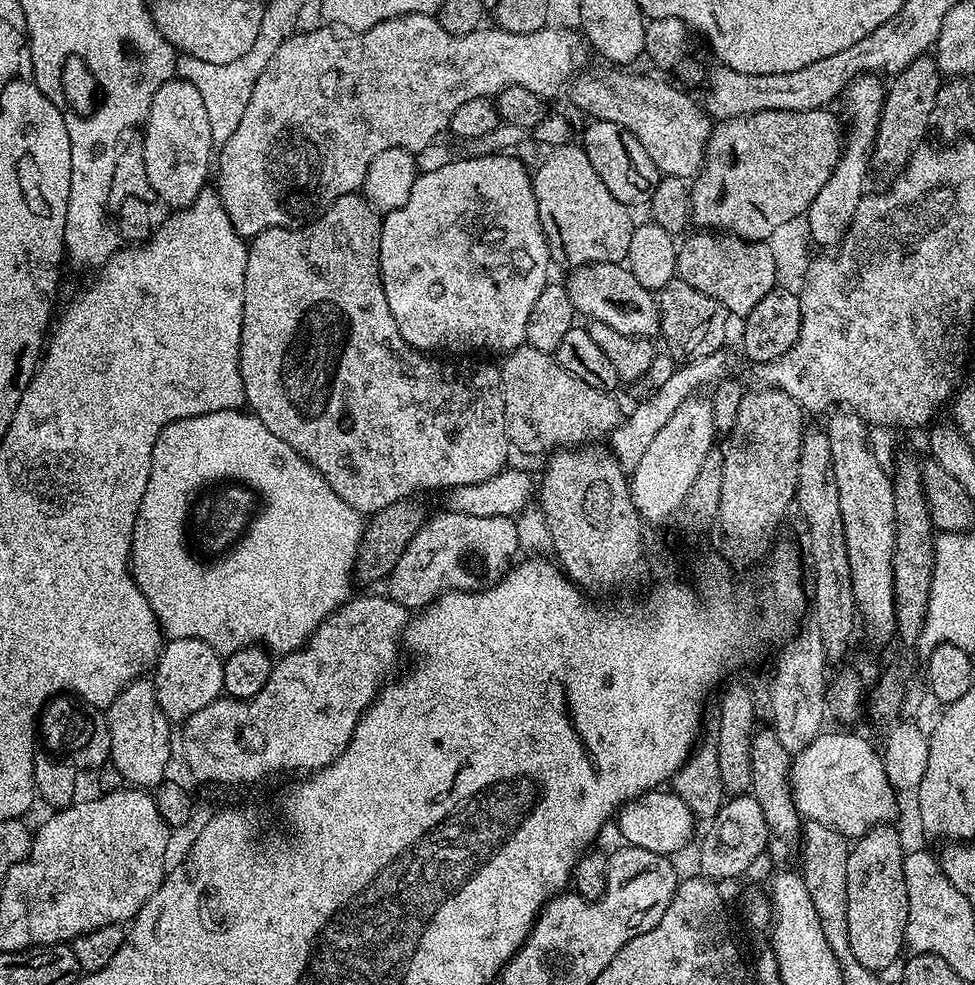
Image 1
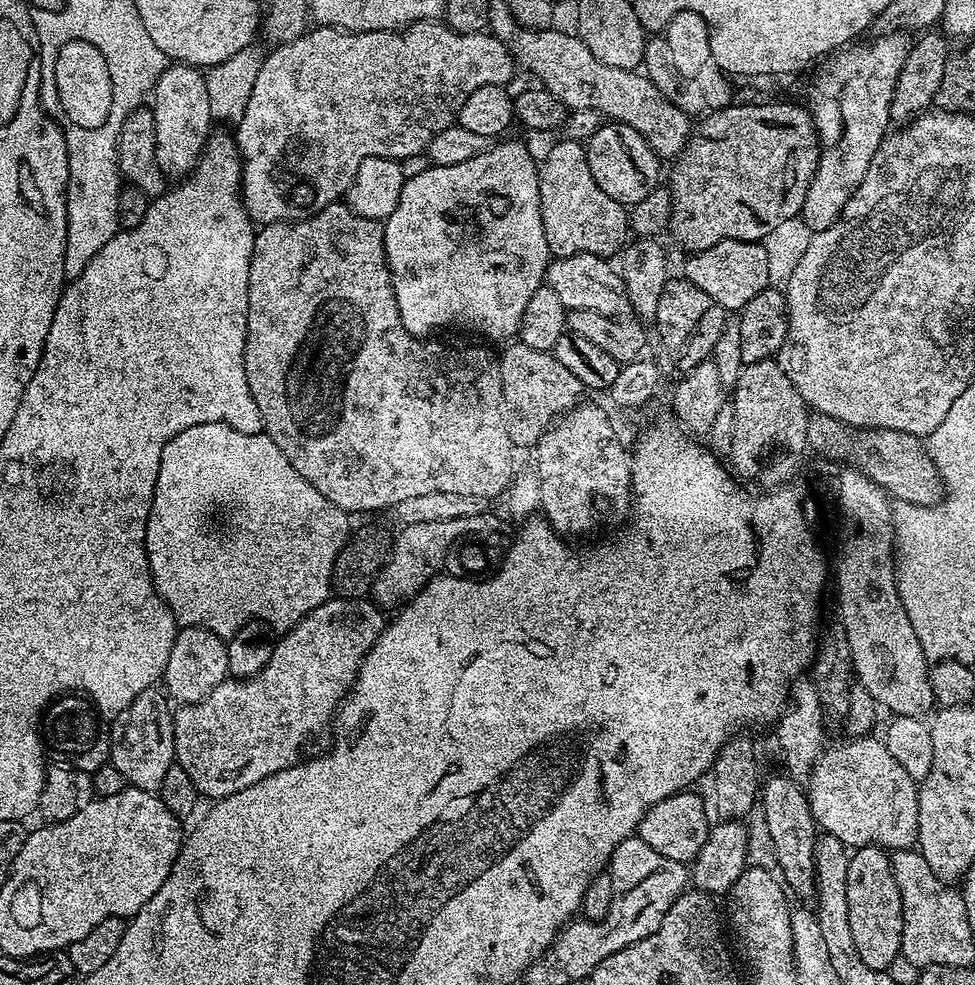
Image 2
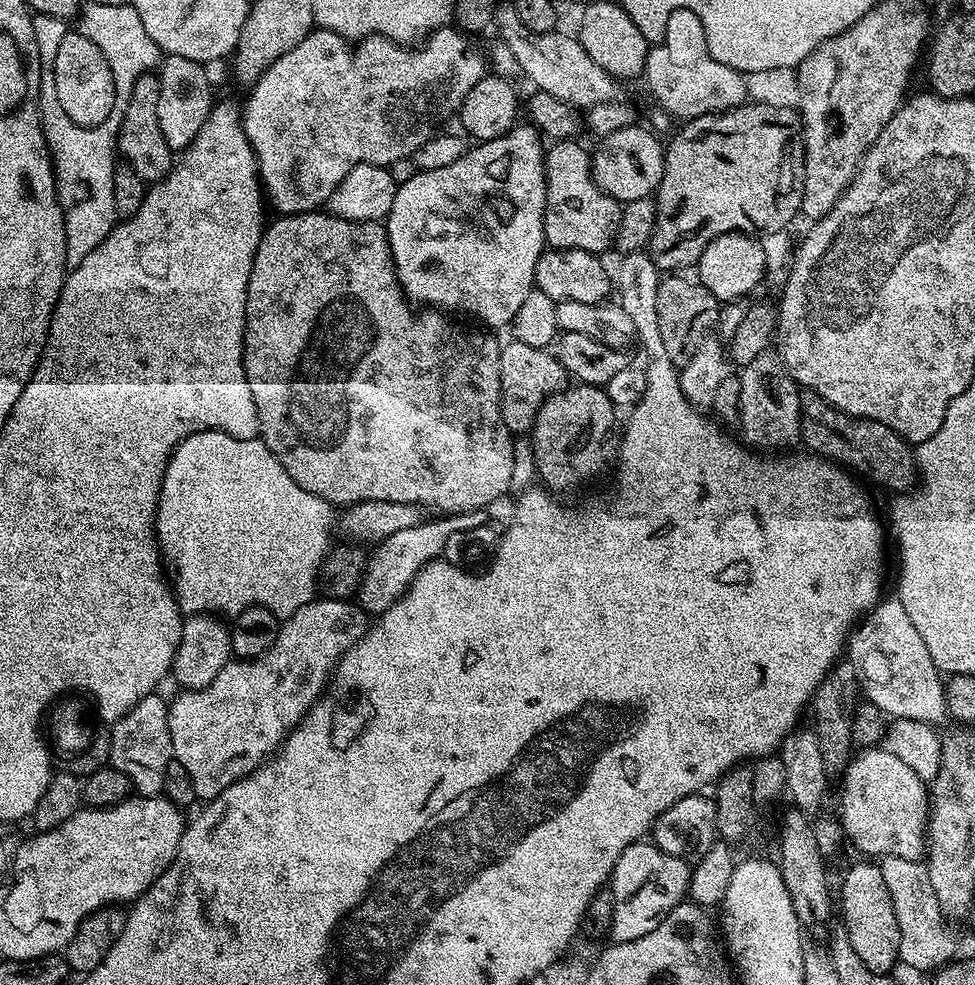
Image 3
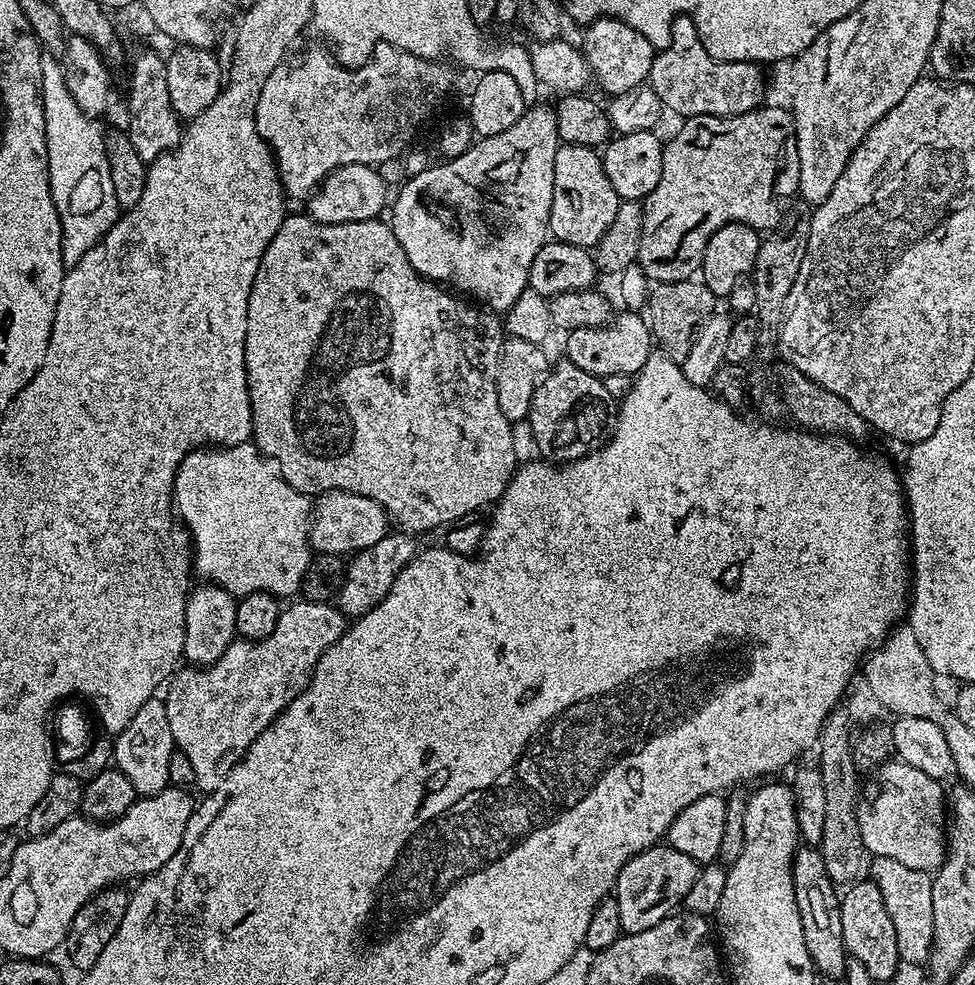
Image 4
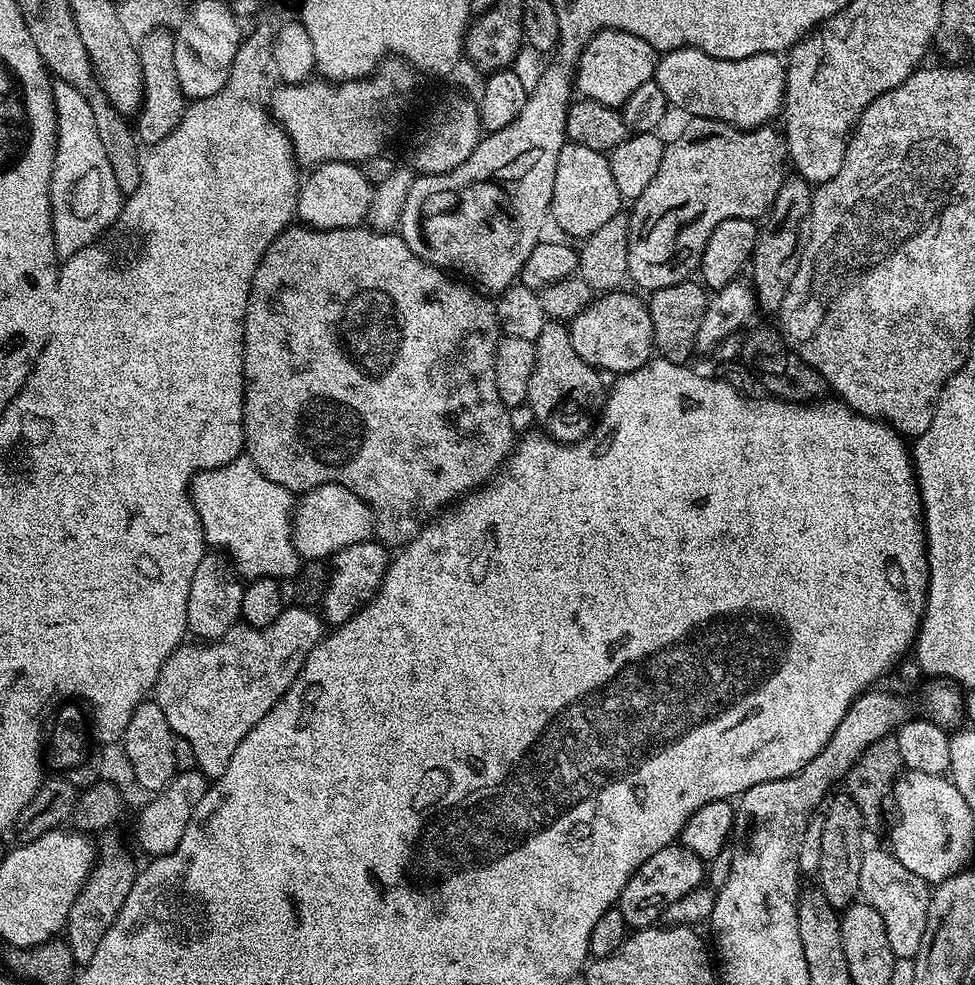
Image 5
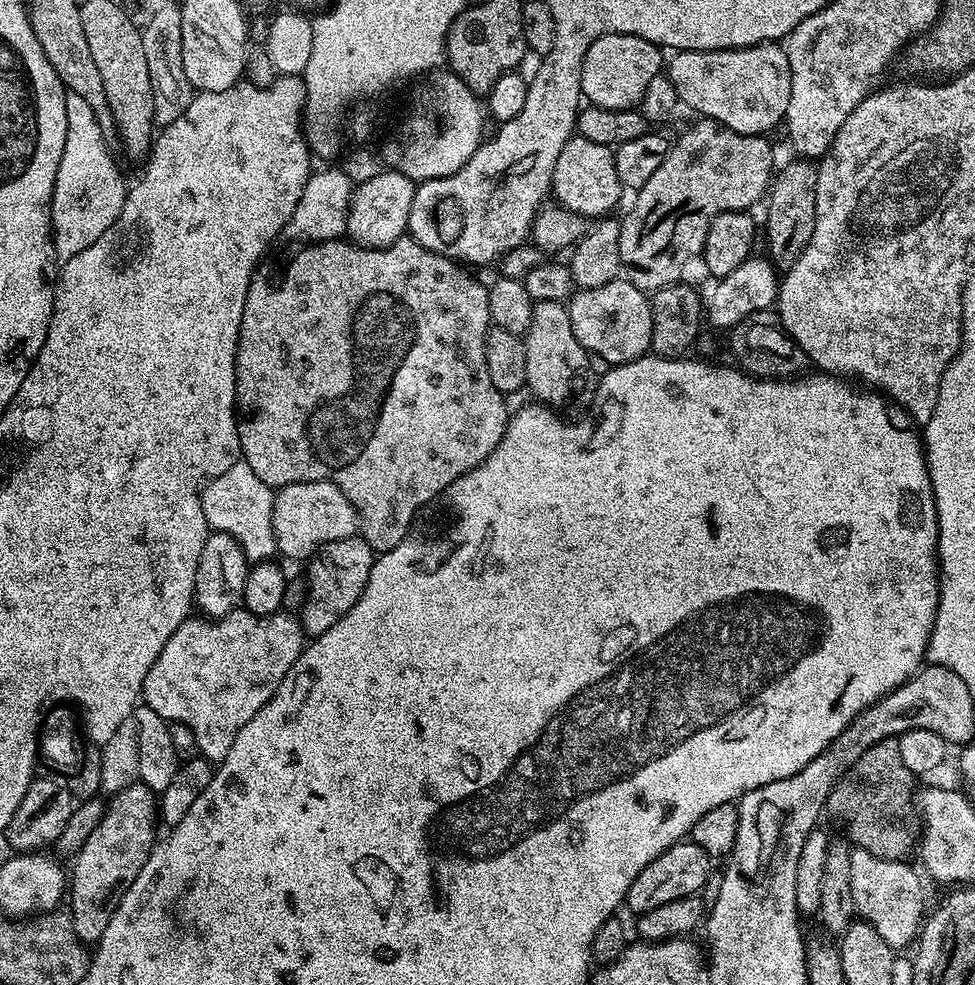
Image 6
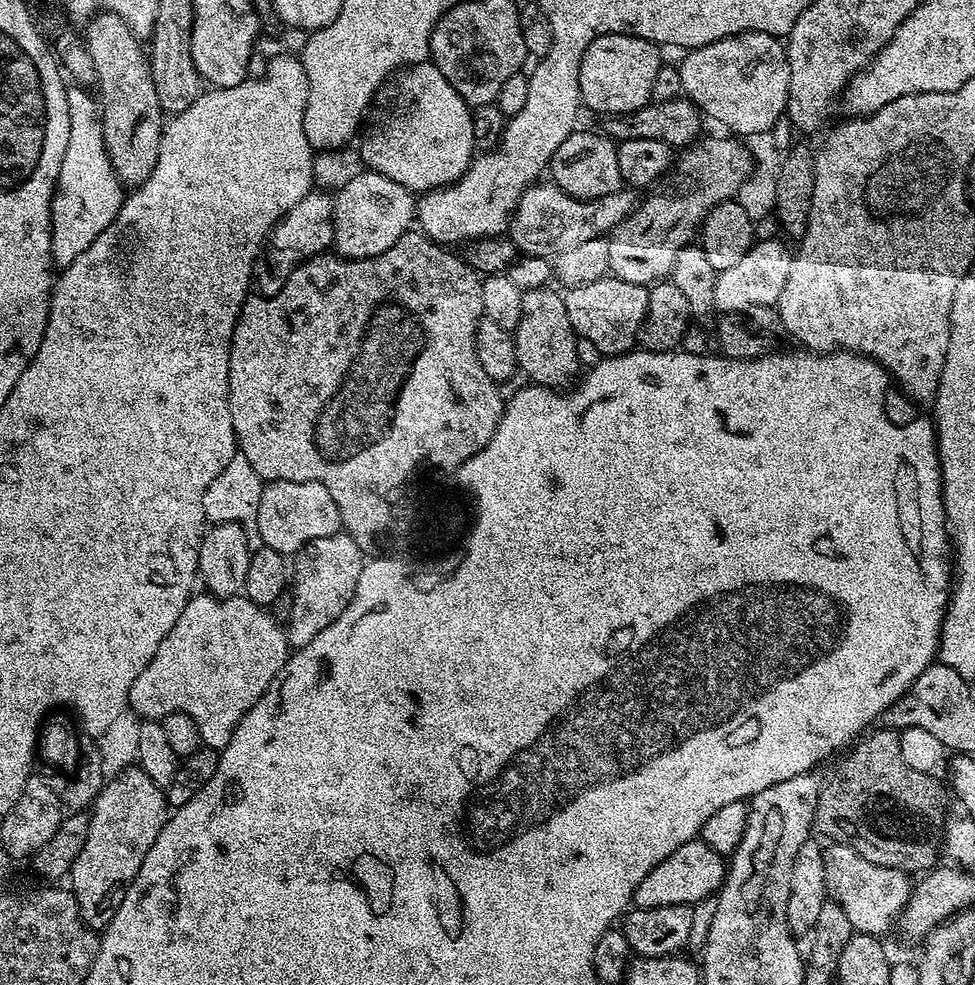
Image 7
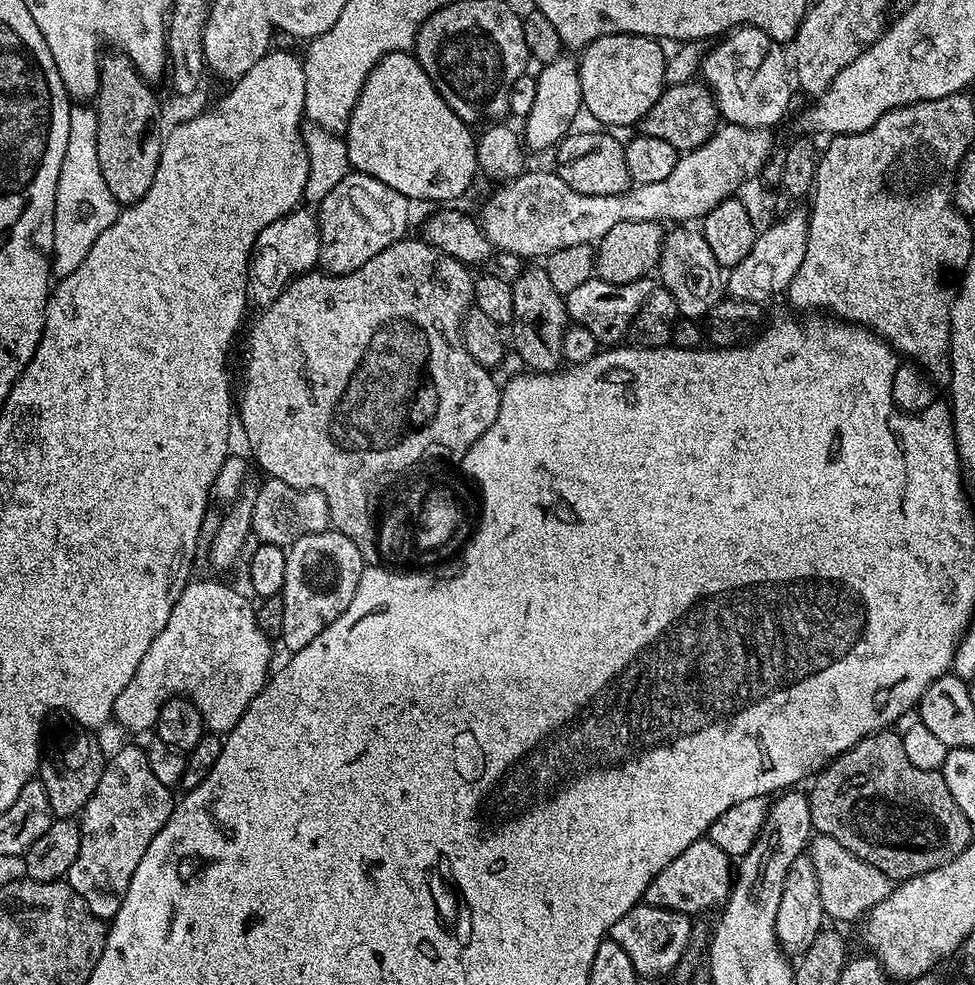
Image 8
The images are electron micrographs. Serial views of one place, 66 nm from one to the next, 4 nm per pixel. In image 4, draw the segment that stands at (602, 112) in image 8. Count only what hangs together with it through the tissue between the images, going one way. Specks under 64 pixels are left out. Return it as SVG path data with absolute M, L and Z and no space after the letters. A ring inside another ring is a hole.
M602 16L592 21L583 29L584 44L582 51L588 62L588 71L608 94L617 96L626 90L634 90L634 86L645 83L650 74L651 64L654 62L657 49L652 47L638 30L626 26L626 22L616 20L612 16Z

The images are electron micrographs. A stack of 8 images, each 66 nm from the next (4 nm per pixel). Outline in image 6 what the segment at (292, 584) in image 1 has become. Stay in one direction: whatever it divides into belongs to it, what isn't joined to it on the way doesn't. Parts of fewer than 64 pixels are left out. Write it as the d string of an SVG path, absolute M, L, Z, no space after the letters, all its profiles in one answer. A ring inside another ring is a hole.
M241 462L230 466L226 474L218 474L218 478L205 483L200 494L202 514L206 514L206 522L212 532L229 532L243 544L249 561L270 560L278 552L274 526L271 524L273 495L274 489L266 486L266 482L262 482L262 478L258 478L248 464Z

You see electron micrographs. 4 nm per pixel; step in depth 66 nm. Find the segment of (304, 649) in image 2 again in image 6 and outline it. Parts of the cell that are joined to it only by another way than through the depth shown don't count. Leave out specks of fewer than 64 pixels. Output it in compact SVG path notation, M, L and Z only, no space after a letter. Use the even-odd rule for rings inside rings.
M238 607L220 620L211 618L189 618L170 634L170 642L162 646L162 654L158 654L158 662L150 666L150 674L146 674L143 703L154 714L172 724L184 724L194 734L199 755L205 760L219 762L230 754L230 746L234 746L234 738L238 738L238 730L270 702L274 690L286 678L290 666L300 657L306 647L306 633L300 627L300 621L292 614L274 616L255 616L244 607Z

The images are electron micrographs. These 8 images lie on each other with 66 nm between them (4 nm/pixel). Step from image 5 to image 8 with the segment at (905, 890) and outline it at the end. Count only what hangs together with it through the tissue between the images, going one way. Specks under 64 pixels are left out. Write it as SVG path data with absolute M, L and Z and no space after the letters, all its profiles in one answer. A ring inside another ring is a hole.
M813 835L806 854L812 860L814 874L818 874L818 894L822 898L825 917L859 921L892 892L893 881L889 880L885 872L850 854L850 850L846 850L842 842L834 842L834 838Z

